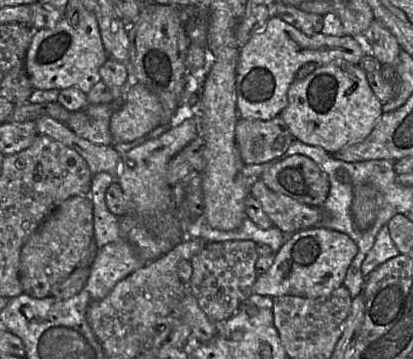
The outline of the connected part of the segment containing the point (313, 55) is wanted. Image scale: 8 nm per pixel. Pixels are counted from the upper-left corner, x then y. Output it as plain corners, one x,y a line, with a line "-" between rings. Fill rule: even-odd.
270,17
264,27
254,33
239,51
235,81
238,117
268,121
278,116
287,106
287,91
295,80
297,71
306,63
313,62
321,66
334,61
346,61
353,65
358,65
366,54
366,48
362,47
362,44
359,44
352,36
344,35
338,37
324,33
307,36
280,18

